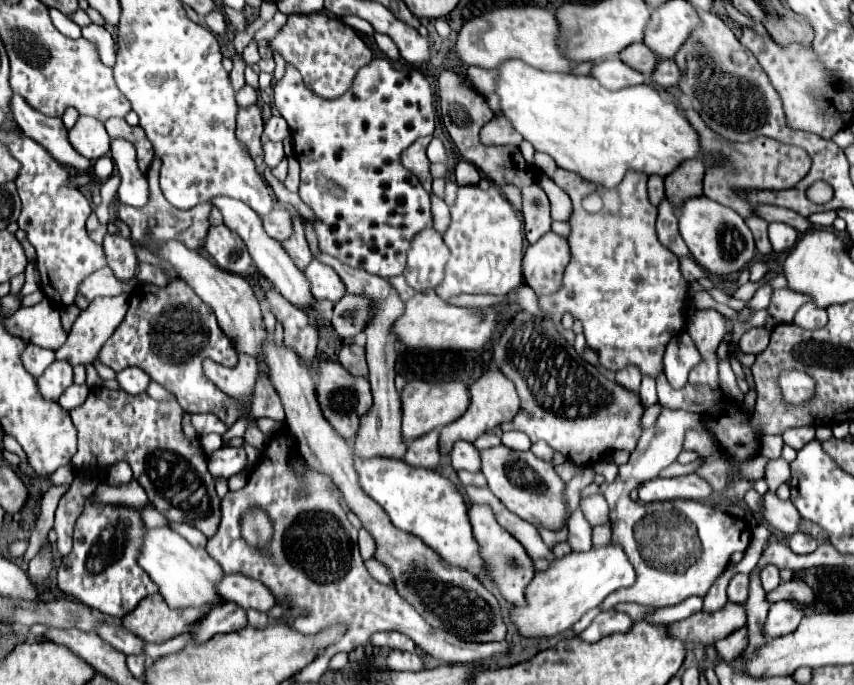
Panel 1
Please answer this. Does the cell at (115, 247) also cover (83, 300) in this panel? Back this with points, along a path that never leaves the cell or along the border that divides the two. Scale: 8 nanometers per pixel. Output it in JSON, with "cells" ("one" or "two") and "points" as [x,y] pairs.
{"cells":"two","points":[[108,266],[114,272],[116,279],[119,279],[121,281],[121,284],[129,284],[129,282],[133,280],[133,278],[136,276]]}

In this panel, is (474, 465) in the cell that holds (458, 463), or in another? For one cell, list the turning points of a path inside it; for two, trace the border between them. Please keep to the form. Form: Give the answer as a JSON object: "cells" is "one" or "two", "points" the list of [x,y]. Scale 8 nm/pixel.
{"cells":"one","points":[[466,462]]}

